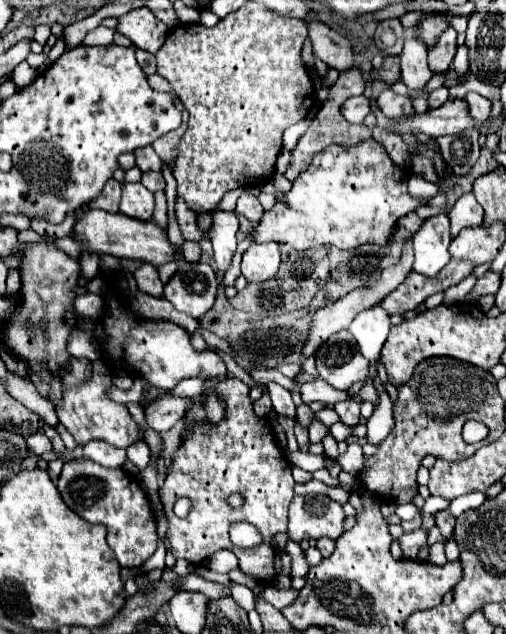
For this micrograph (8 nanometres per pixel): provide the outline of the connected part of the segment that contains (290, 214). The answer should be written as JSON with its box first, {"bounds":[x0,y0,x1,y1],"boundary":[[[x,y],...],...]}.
{"bounds":[253,140,421,250],"boundary":[[[375,140],[353,148],[327,146],[311,160],[311,166],[293,182],[285,202],[277,200],[263,220],[253,226],[253,242],[279,242],[295,250],[313,246],[337,246],[351,250],[359,244],[373,242],[385,246],[391,230],[407,212],[421,202],[407,192],[409,172],[395,166],[389,154]]]}

